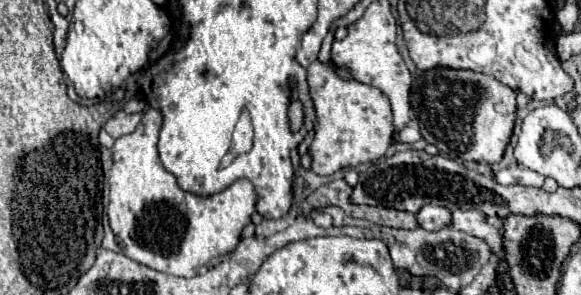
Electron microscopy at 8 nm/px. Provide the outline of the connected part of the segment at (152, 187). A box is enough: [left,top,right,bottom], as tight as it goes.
[108,109,256,277]

